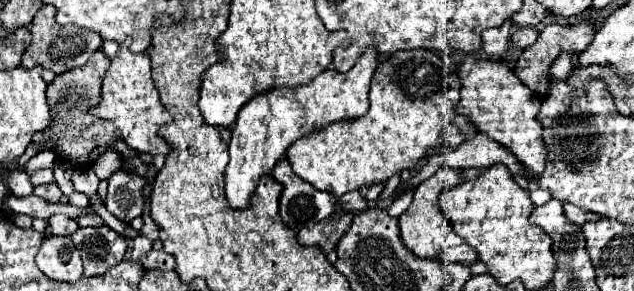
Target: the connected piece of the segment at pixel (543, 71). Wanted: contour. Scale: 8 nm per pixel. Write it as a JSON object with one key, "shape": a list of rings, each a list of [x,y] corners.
{"shape":[[[581,21],[581,23],[575,23],[575,25],[545,25],[539,33],[539,39],[523,49],[523,53],[519,55],[517,59],[517,65],[515,65],[515,73],[519,75],[519,79],[533,91],[537,93],[539,97],[547,97],[551,87],[557,83],[553,77],[551,77],[551,65],[555,63],[555,59],[561,55],[561,53],[573,53],[573,55],[579,55],[581,51],[587,49],[587,45],[593,41],[597,33],[597,25],[595,23],[587,23],[587,21]]]}

